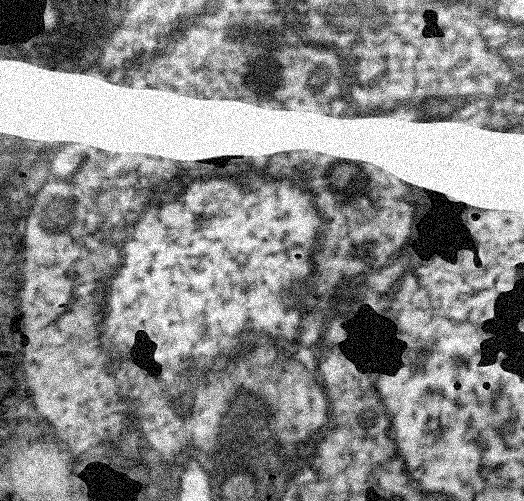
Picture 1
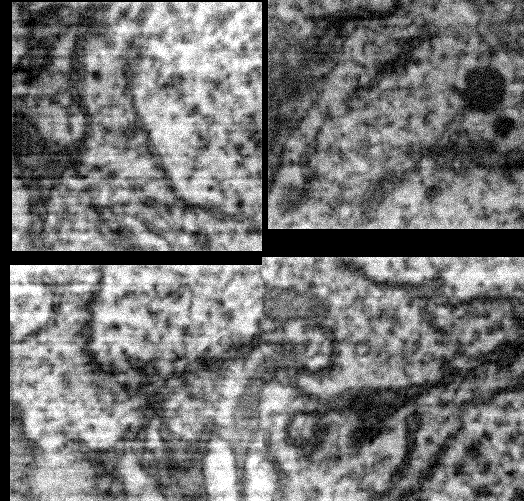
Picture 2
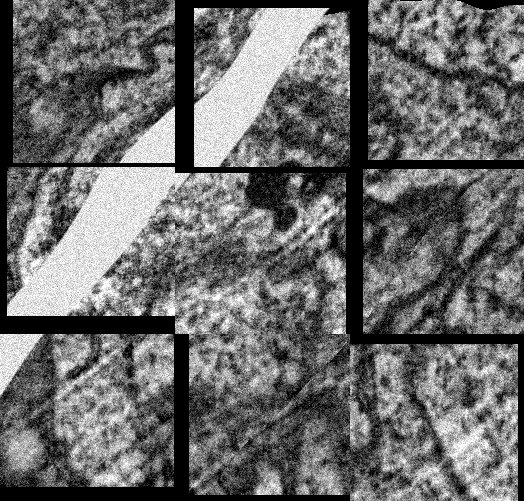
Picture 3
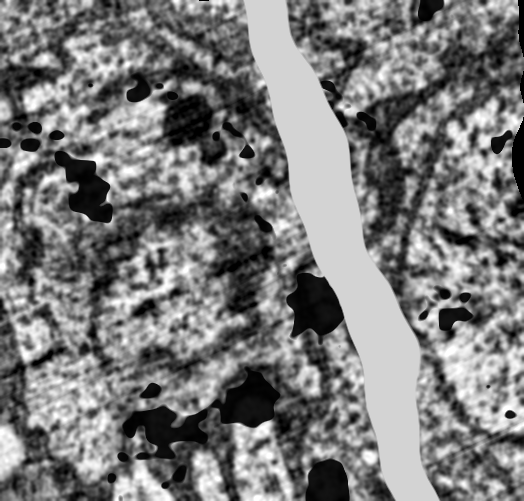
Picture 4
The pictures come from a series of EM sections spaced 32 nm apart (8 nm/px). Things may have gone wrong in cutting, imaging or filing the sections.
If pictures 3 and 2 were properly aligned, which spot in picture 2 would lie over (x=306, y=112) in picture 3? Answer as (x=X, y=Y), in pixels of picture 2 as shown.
(x=507, y=19)

